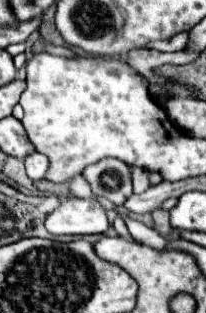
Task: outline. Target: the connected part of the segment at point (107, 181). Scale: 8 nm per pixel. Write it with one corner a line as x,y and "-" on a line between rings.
103,159
89,165
83,175
95,195
109,199
117,207
123,207
123,203
133,195
129,167
119,159

